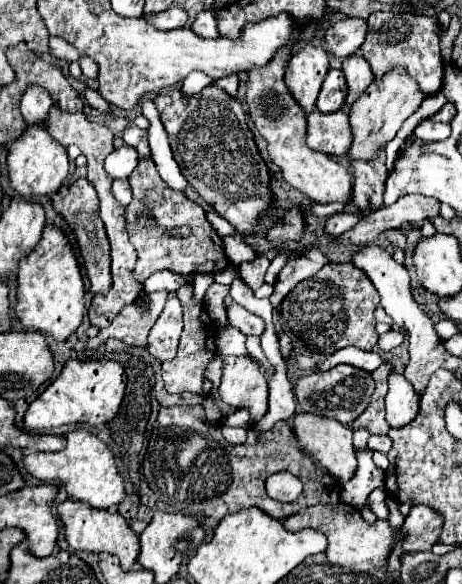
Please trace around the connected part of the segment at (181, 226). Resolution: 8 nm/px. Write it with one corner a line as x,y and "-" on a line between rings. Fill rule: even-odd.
126,126
124,128
124,142
128,146
134,146
140,154
138,166
130,174
130,186
134,200
126,206
126,230
130,236
130,242
134,244
138,252
138,264
136,264
136,278
144,282
150,274
158,270
170,270
180,276
190,276
198,272
216,274
228,266
228,260
224,256
222,238
216,234
216,230
208,224
206,212
196,202
184,198
182,194
176,194
172,188
166,186
166,182
156,172
156,164
150,156
150,144
148,144
148,132
140,130
138,126

